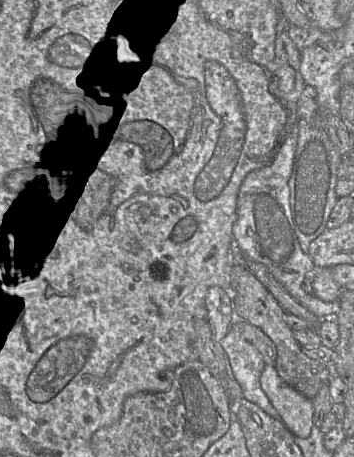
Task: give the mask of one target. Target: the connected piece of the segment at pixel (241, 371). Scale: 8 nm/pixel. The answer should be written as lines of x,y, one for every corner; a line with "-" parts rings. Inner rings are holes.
231,326
220,343
244,397
271,417
281,420
260,386
260,376
265,367
261,353

